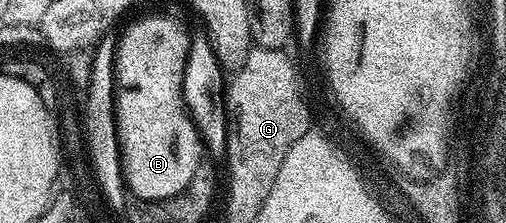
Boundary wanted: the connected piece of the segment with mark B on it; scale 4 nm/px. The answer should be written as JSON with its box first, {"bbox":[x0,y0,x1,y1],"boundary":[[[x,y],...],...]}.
{"bbox":[121,17,203,202],"boundary":[[[145,17],[142,21],[132,22],[128,28],[129,37],[125,37],[125,45],[121,45],[121,141],[125,141],[125,162],[122,165],[129,165],[129,181],[133,181],[133,186],[128,192],[147,202],[167,200],[188,187],[196,167],[203,160],[201,134],[198,133],[197,127],[189,115],[189,110],[185,108],[185,96],[183,95],[183,75],[185,74],[185,64],[189,58],[191,33],[190,30],[185,30],[173,17]]]}

